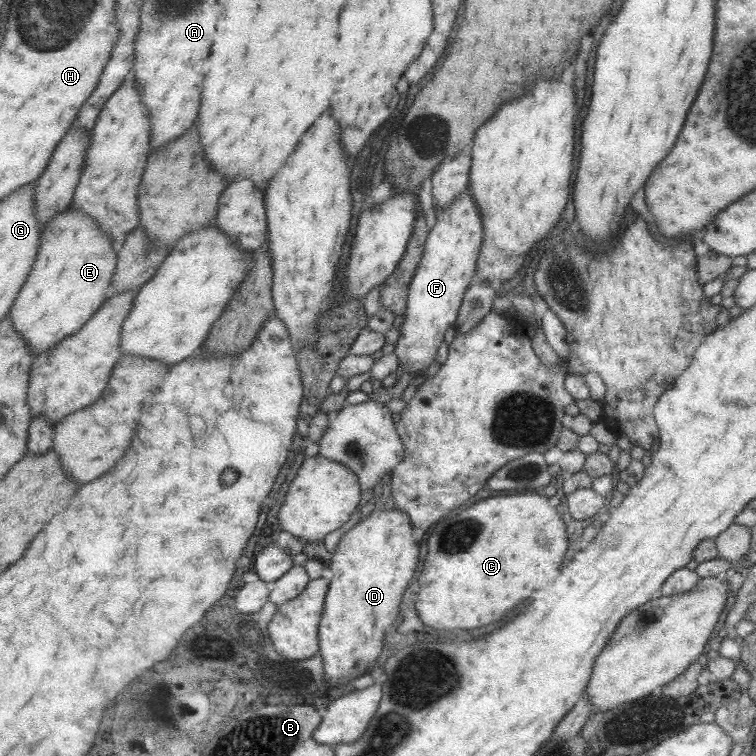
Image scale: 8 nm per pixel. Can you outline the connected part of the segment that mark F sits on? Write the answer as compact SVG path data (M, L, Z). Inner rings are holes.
M468 188L449 206L436 214L435 224L429 229L424 258L414 276L408 296L408 312L400 338L395 343L396 355L405 364L404 372L425 372L433 362L445 330L455 322L465 288L471 284L475 260L479 258L479 246L483 242L483 221L479 208Z

